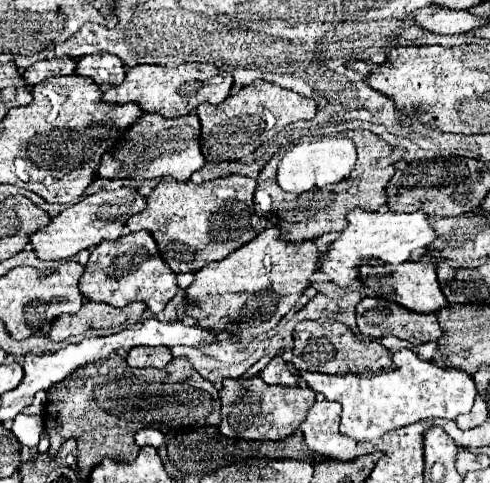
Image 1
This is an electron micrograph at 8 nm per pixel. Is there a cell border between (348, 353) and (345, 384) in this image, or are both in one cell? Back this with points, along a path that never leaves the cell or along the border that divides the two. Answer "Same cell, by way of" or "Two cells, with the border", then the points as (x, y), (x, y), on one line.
Two cells, with the border (296, 371), (338, 375), (345, 375), (351, 372), (355, 374), (374, 374), (378, 371), (389, 371), (393, 368), (393, 354)

